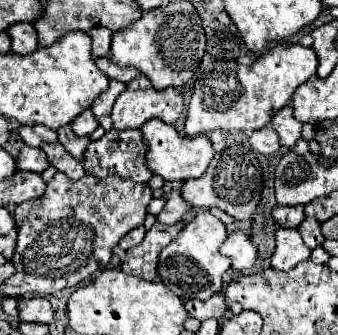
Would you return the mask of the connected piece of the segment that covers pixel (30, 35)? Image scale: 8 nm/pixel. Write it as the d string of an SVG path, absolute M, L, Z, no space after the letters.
M29 22L13 24L7 34L11 36L11 50L15 54L31 54L37 50L37 32Z

